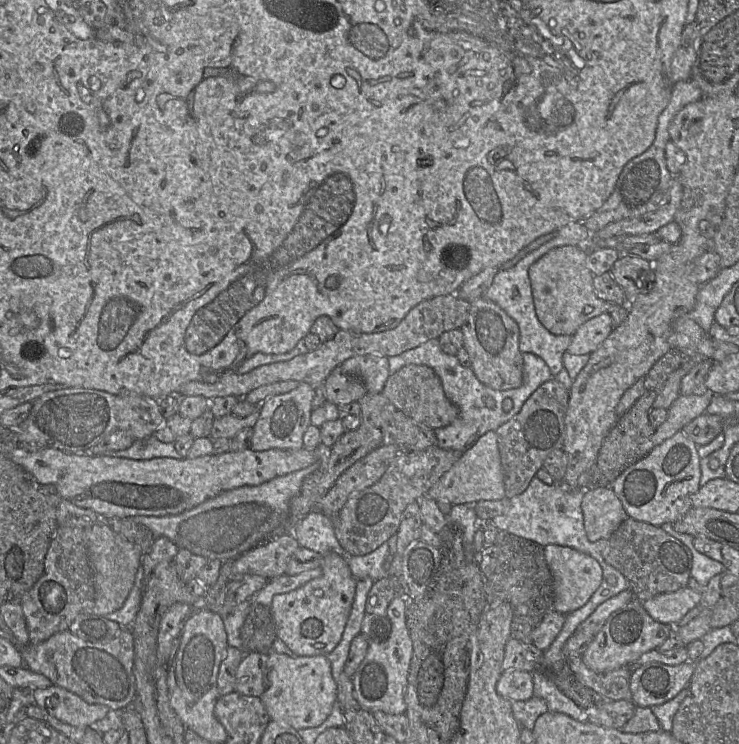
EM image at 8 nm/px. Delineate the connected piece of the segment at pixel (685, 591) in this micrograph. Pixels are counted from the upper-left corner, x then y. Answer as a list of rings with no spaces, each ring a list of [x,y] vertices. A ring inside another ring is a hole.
[[[686,586],[675,592],[658,594],[642,604],[654,620],[677,626],[681,618],[701,602],[701,598],[701,593]]]

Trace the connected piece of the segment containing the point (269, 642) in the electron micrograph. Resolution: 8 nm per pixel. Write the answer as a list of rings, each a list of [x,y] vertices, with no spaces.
[[[252,604],[241,629],[241,638],[247,652],[269,654],[277,638],[270,608],[262,604]]]

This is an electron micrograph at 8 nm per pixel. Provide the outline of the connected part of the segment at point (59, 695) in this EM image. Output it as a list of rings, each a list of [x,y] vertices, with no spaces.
[[[56,685],[38,688],[31,693],[34,704],[62,722],[76,727],[92,727],[110,710],[103,704],[89,704],[73,692]]]

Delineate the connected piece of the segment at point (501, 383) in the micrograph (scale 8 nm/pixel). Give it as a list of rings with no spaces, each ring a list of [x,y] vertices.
[[[480,297],[470,303],[469,316],[460,328],[471,368],[484,385],[498,391],[515,389],[523,383],[523,355],[519,349],[519,326],[499,305]]]

